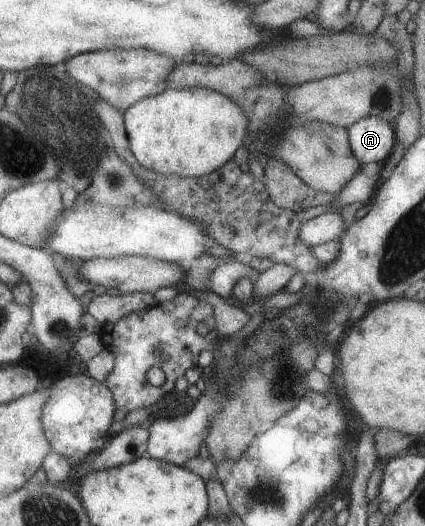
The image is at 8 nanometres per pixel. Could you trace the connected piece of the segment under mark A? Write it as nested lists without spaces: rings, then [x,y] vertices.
[[[376,117],[358,119],[347,128],[350,152],[362,163],[383,165],[396,144],[393,124]]]

